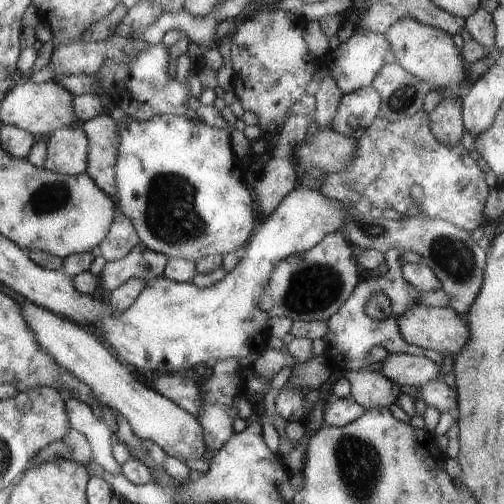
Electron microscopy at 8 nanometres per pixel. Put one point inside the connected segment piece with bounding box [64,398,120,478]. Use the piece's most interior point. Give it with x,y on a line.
80,416

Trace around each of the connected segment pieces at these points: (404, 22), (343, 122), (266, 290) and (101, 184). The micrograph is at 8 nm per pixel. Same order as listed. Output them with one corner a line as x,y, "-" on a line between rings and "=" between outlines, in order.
407,16
387,26
384,37
389,44
388,49
393,52
394,62
399,64
405,72
425,81
437,90
450,88
457,97
463,93
463,91
459,92
458,84
463,80
467,67
462,64
458,48
453,45
451,36
446,32
421,24
418,20
=
366,86
342,95
332,116
331,130
357,140
378,116
380,96
=
331,231
311,248
274,262
270,268
270,275
259,293
258,307
269,317
287,318
292,322
325,321
349,298
353,287
363,275
356,263
355,250
348,240
344,239
341,231
=
108,113
87,119
80,126
88,140
85,174
106,195
116,193
114,164
118,147
117,123

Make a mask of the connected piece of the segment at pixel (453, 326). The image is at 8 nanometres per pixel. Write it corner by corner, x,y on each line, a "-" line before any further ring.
415,303
398,317
397,324
399,334
404,341
422,349
437,350
447,362
453,360
453,356
463,348
464,344
467,344
469,338
468,321
447,306
428,307

